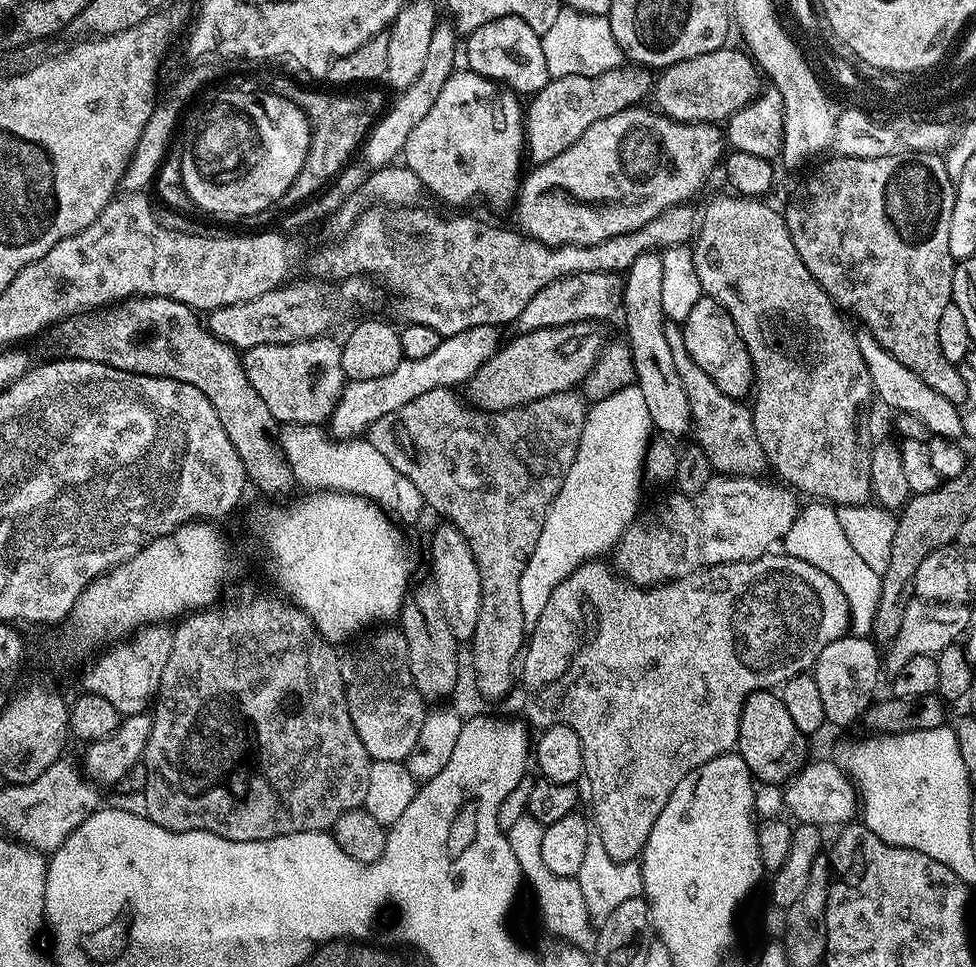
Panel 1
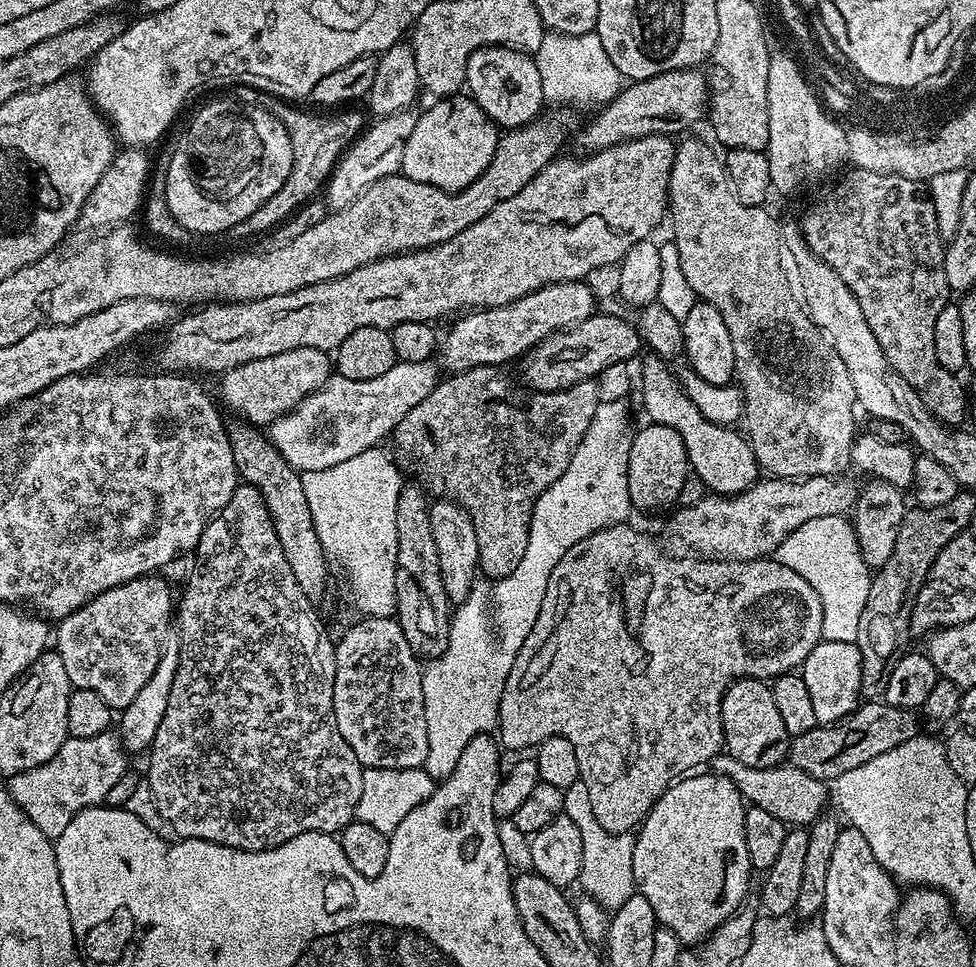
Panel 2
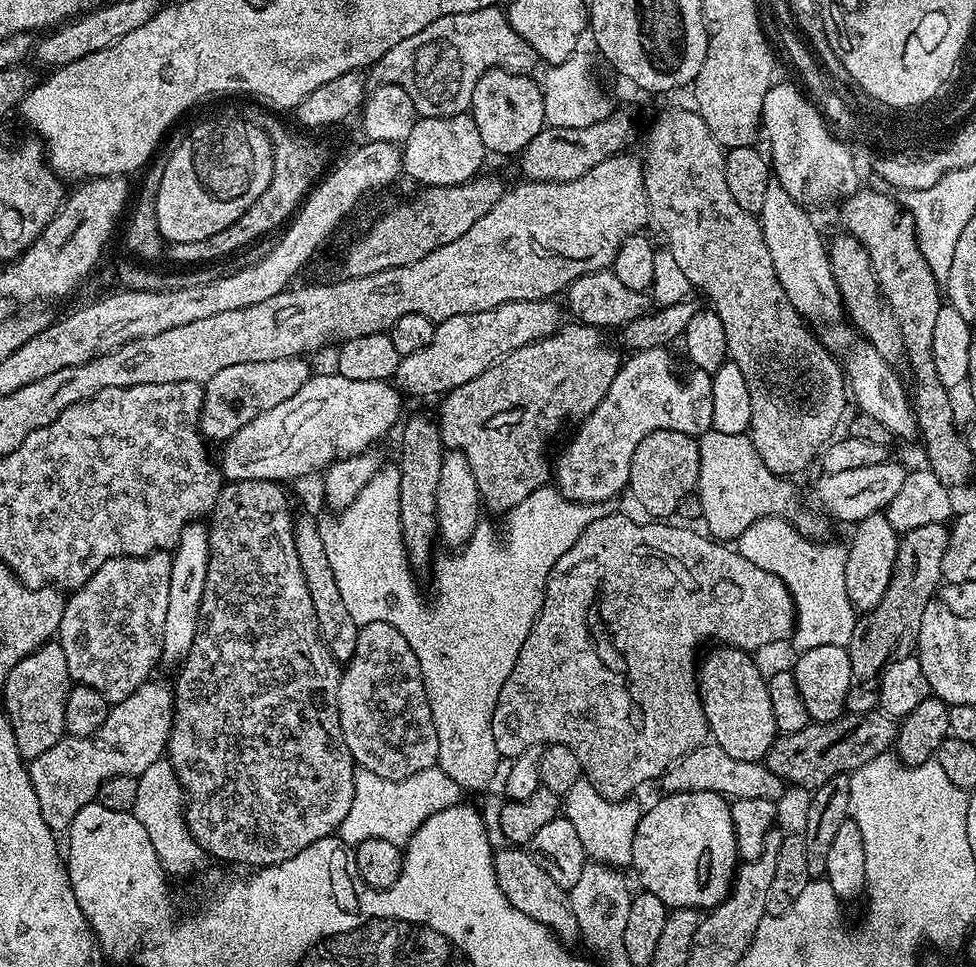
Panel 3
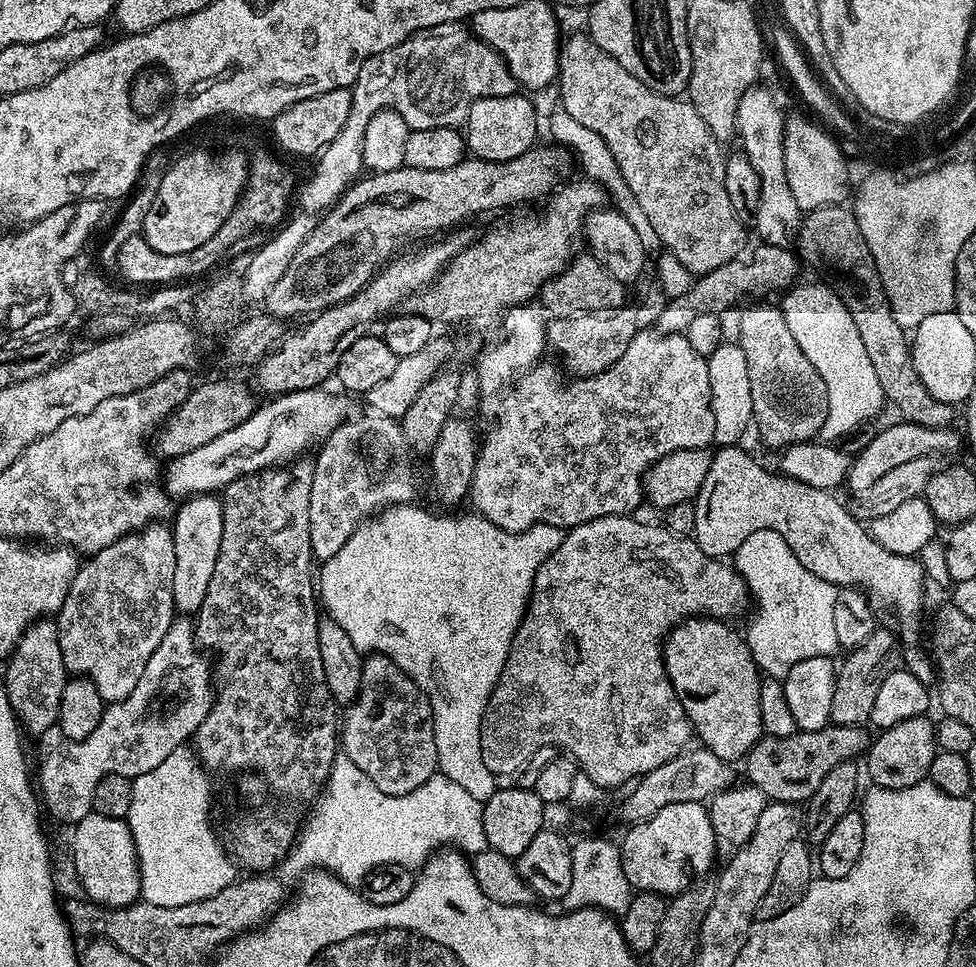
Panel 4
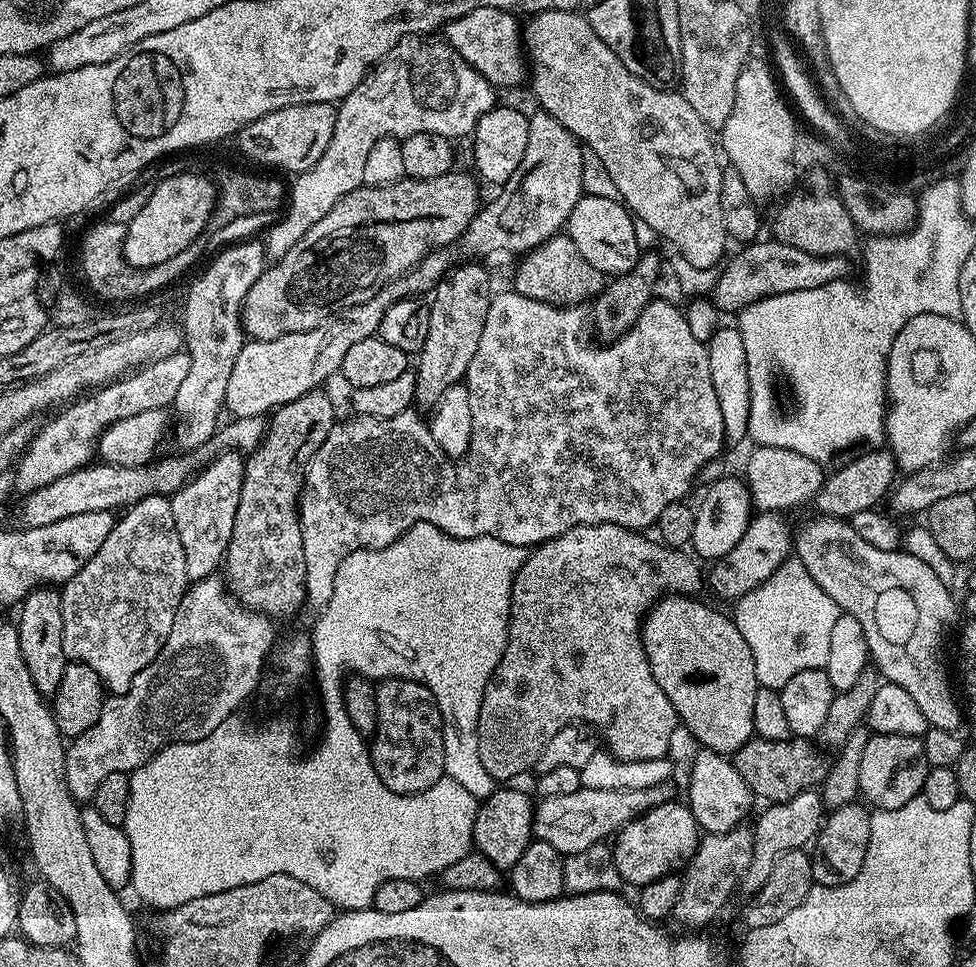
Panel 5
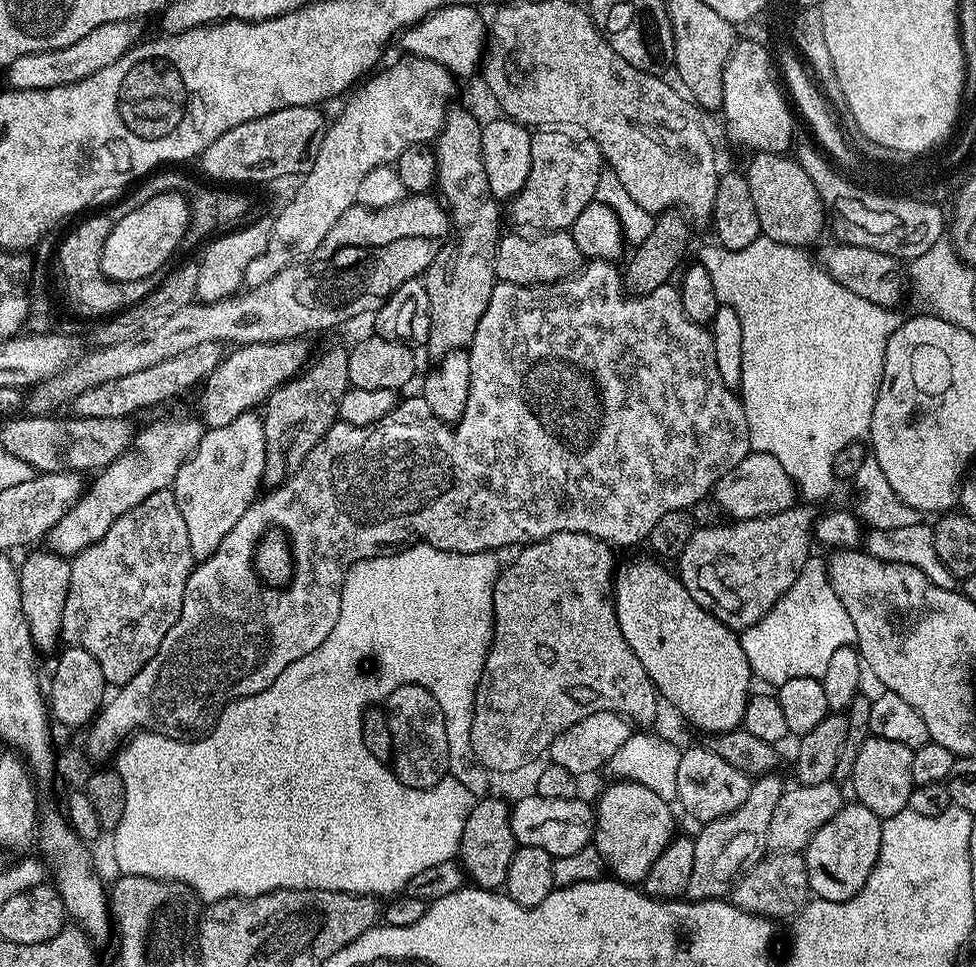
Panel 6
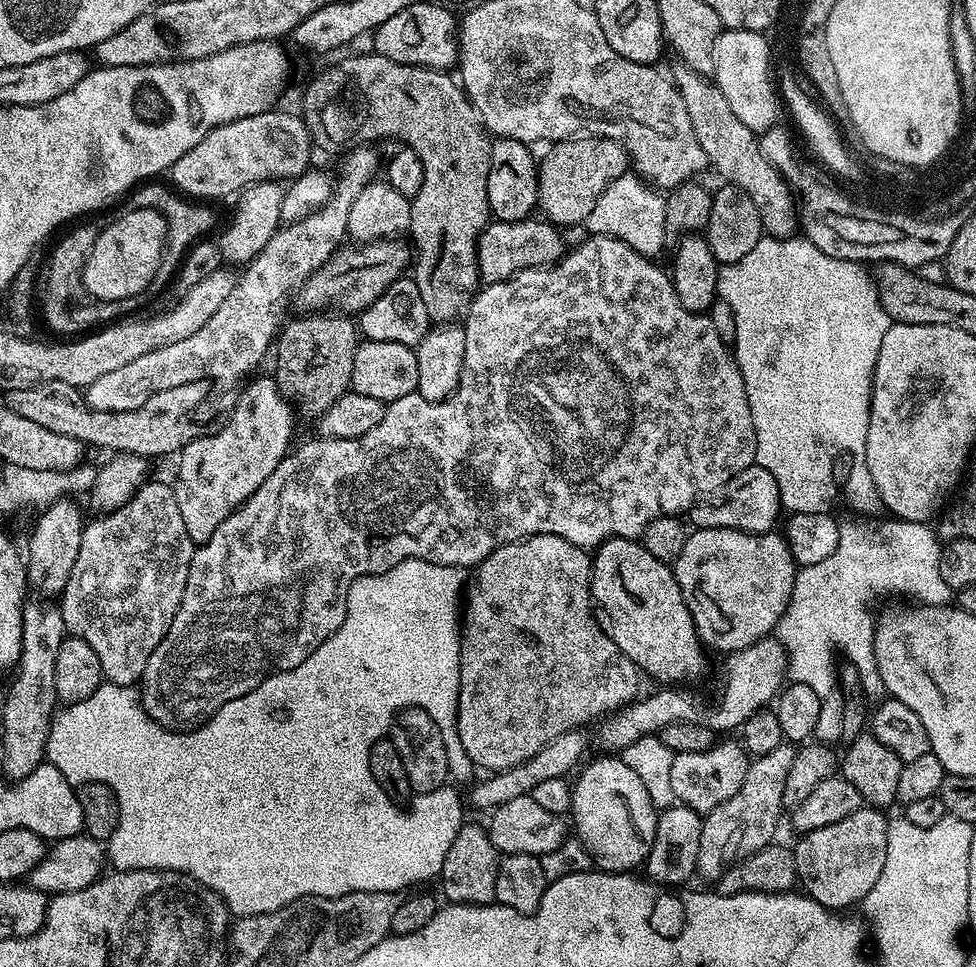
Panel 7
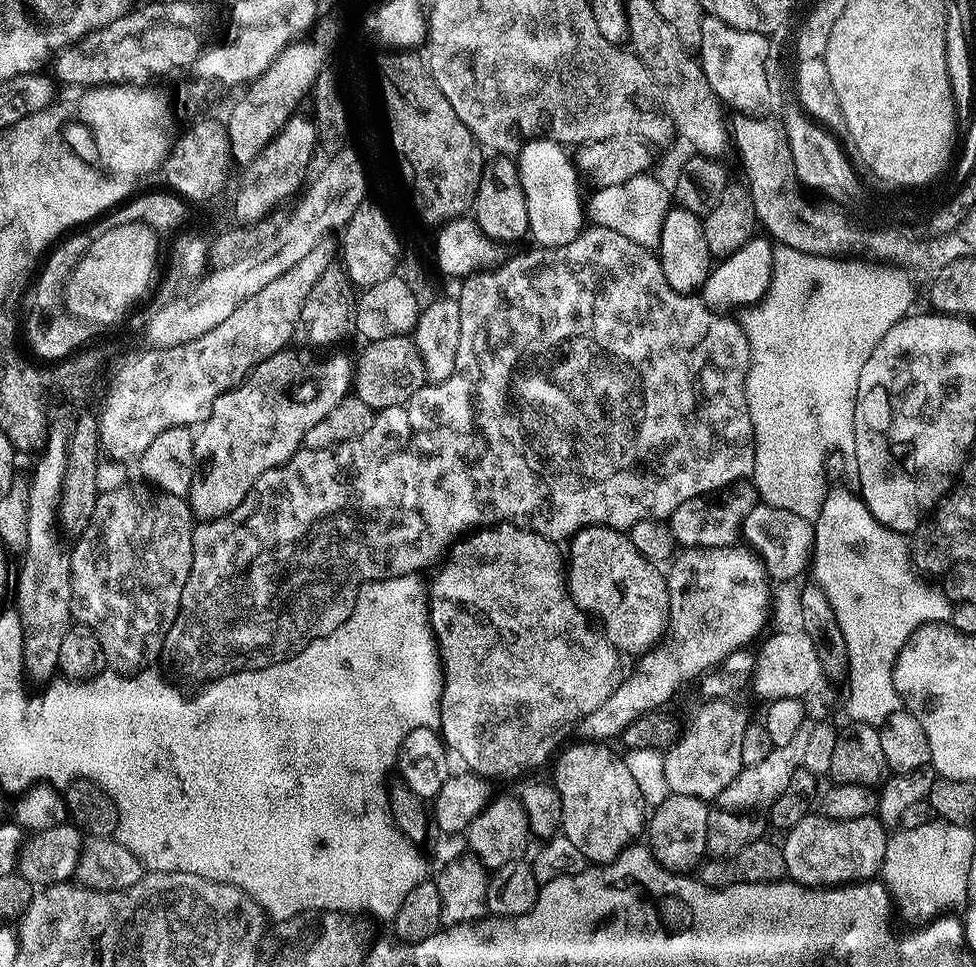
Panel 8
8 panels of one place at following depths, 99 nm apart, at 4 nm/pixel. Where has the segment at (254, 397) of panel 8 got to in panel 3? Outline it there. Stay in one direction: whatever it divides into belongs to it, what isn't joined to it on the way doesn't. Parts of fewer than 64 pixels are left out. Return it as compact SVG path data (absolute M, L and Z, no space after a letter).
M204 522L187 524L172 552L170 594L166 594L166 622L162 626L162 660L166 665L179 665L194 646L198 618L202 606L202 590L206 586L206 566L210 560L208 526Z

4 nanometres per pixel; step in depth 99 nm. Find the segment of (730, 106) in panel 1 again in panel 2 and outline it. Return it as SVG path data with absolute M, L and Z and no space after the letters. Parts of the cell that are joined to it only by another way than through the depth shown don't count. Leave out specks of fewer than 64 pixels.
M699 67L679 68L663 72L654 78L633 80L627 86L621 87L620 93L595 113L596 118L580 133L575 133L576 144L581 148L581 153L601 152L615 144L637 140L643 136L684 132L691 124L698 123L700 116L702 120L702 109L710 92L710 88L704 85L704 76L700 71Z

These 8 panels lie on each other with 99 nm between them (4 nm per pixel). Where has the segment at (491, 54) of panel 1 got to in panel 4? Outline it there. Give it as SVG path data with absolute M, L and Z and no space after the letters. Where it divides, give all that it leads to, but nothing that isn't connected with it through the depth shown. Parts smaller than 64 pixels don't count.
M524 94L515 96L491 96L475 100L468 107L466 121L466 148L477 160L490 162L506 162L510 158L518 158L518 154L526 154L537 143L536 140L536 108Z

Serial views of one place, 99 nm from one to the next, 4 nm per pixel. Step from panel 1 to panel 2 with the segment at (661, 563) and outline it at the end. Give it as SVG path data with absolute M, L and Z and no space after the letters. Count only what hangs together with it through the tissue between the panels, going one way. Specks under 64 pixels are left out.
M847 475L839 476L806 476L803 478L760 478L744 492L736 496L717 496L705 494L694 506L680 508L672 520L672 532L681 536L689 544L693 553L704 558L722 560L759 560L775 553L776 548L802 522L810 522L810 518L823 516L842 516L851 513L856 507L858 484L847 480Z

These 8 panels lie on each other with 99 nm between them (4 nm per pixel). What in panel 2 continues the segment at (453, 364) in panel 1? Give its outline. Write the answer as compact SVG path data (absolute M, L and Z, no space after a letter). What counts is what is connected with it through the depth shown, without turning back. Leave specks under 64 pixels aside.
M432 360L426 362L397 362L378 378L355 380L339 374L329 375L327 382L316 391L311 392L297 408L292 408L282 416L276 417L267 429L266 435L272 444L286 458L286 462L297 472L313 472L326 470L326 466L338 466L338 462L346 462L346 458L354 458L354 454L362 454L362 450L377 447L380 439L387 437L397 421L418 406L430 390L438 382L437 365Z

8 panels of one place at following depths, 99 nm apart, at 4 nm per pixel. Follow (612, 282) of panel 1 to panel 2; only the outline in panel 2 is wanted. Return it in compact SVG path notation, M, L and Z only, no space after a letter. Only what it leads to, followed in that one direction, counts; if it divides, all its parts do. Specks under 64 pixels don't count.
M563 280L557 284L547 284L509 304L472 310L461 315L461 320L445 336L443 333L438 344L438 360L452 374L478 366L504 366L507 360L519 361L542 338L565 331L590 318L596 311L596 296L588 282Z

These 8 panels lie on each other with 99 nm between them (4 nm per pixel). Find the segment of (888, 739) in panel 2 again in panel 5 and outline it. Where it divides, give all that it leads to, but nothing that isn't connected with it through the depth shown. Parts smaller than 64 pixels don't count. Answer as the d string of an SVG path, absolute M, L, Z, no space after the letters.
M753 738L731 753L730 759L734 770L742 774L742 782L750 786L753 797L764 799L764 802L781 804L784 800L794 798L794 794L802 794L819 789L820 783L826 778L828 773L829 757L819 756L811 739L808 738L789 738L786 740L761 740Z

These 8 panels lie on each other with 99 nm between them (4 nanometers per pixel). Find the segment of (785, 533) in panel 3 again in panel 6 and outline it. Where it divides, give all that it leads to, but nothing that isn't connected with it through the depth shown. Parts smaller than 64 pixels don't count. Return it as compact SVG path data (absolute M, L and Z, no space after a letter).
M809 558L788 593L758 623L743 629L739 637L753 677L772 684L768 686L779 686L790 678L821 678L836 650L855 645L856 631L846 606L830 586L825 561Z

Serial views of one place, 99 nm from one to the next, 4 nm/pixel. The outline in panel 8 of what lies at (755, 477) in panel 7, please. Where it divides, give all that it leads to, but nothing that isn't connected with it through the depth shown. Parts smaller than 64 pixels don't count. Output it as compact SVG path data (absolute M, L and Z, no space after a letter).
M737 482L728 488L721 488L715 494L690 498L690 502L682 502L678 510L668 517L667 522L674 534L677 545L685 548L731 548L741 539L744 522L758 503L756 487L752 482Z

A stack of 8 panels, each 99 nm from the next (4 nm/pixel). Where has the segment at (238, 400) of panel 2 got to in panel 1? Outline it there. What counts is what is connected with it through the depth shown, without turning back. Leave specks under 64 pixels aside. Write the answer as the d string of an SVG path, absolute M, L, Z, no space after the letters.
M317 338L293 344L263 344L243 353L242 363L246 378L250 378L250 386L258 390L258 398L266 402L270 414L274 414L281 425L323 425L340 401L346 383L342 354L340 344L328 339Z

